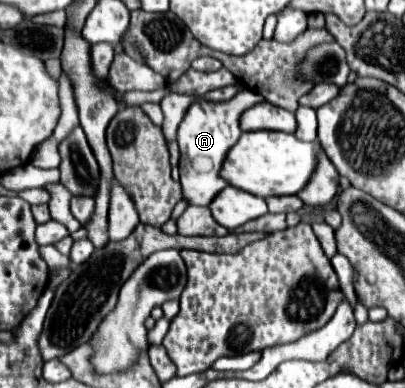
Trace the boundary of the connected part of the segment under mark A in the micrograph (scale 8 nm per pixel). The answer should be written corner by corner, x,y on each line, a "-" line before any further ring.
240,89
230,101
216,103
196,99
188,107
176,133
176,141
180,145
180,185
182,185
182,197
188,201
188,205
210,205
210,201
218,195
218,191
226,187
226,181
222,181
218,171
222,167
228,149
242,135
238,119
248,107
262,101
264,101
262,95
250,89

